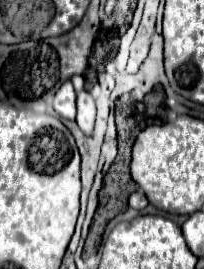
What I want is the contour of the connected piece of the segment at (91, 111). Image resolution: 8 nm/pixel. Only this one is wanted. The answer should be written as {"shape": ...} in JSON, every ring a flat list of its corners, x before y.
{"shape":[[83,90,77,94,77,124,83,130,83,134,91,134,93,122,95,122,95,100,87,90]]}

